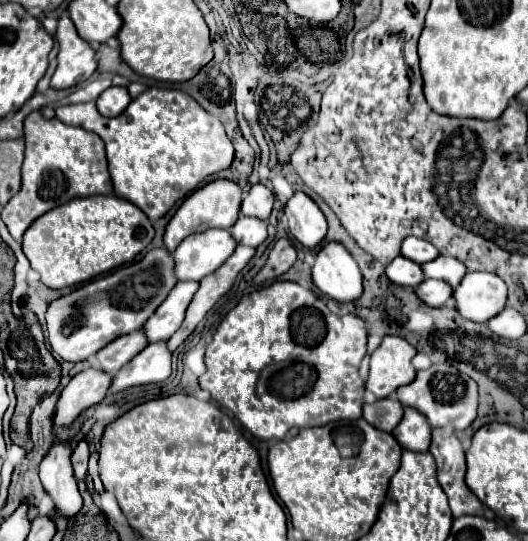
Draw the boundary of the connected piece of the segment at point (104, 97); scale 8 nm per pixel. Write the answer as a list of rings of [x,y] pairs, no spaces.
[[[109,87],[97,99],[97,109],[103,117],[117,117],[131,103],[131,97],[125,87]]]

